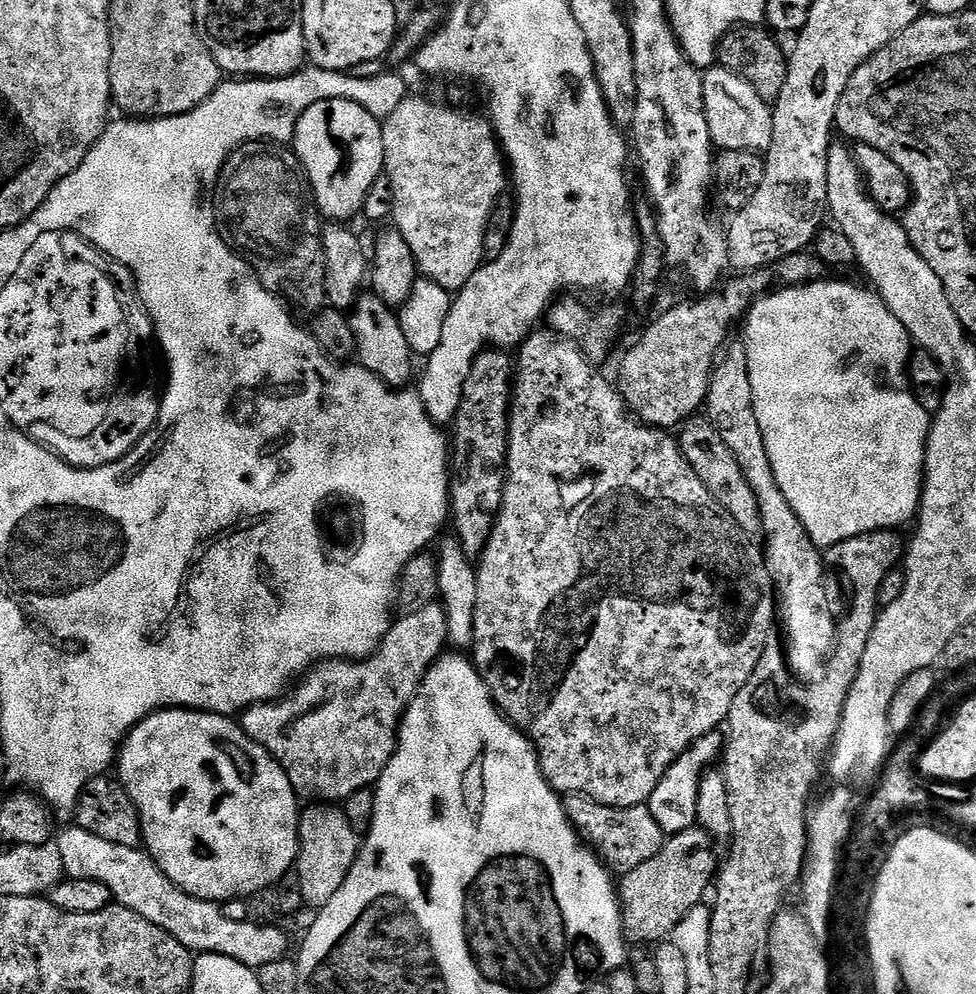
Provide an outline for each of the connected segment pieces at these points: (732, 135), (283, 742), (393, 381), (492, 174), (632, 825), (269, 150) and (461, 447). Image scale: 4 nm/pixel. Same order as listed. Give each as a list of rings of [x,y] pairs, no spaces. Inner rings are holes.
[[[713,66],[705,71],[703,77],[704,109],[713,145],[720,150],[767,153],[774,134],[769,101],[758,98],[758,90],[736,72]]]
[[[440,602],[430,603],[422,610],[401,615],[389,628],[388,633],[382,638],[382,642],[376,647],[376,651],[371,656],[366,657],[364,660],[325,658],[319,661],[315,666],[309,668],[299,683],[285,692],[280,699],[270,700],[267,704],[255,704],[252,708],[245,708],[239,717],[238,723],[243,728],[244,733],[255,744],[265,748],[282,766],[282,770],[286,770],[286,778],[290,778],[290,786],[294,786],[296,795],[301,801],[343,802],[350,798],[350,794],[358,794],[358,790],[372,788],[382,778],[390,758],[396,753],[396,742],[400,735],[400,721],[403,720],[406,710],[412,705],[412,700],[416,697],[416,692],[420,689],[420,684],[426,678],[426,674],[432,669],[433,664],[440,659],[448,643],[447,614],[444,605]]]
[[[361,294],[356,305],[350,309],[348,317],[350,330],[354,330],[356,343],[355,359],[360,367],[370,370],[383,384],[393,390],[400,390],[412,374],[414,353],[410,350],[410,342],[406,342],[406,334],[402,334],[399,315],[382,302],[382,298],[371,294]]]
[[[415,96],[404,99],[393,114],[388,115],[381,123],[381,128],[383,130],[384,174],[390,178],[390,186],[393,187],[394,191],[394,210],[390,217],[393,227],[396,227],[399,233],[402,234],[402,238],[406,240],[410,251],[414,253],[416,266],[421,275],[454,294],[464,288],[466,282],[474,276],[480,265],[485,261],[482,241],[485,238],[486,222],[489,220],[493,206],[500,202],[505,195],[505,188],[506,190],[508,188],[508,168],[503,159],[503,151],[499,141],[496,140],[495,132],[487,119],[470,118],[444,104],[424,98],[415,98]]]
[[[589,796],[563,797],[564,813],[572,823],[580,839],[604,861],[613,873],[623,874],[634,870],[634,866],[642,866],[642,862],[650,862],[654,854],[664,848],[666,833],[654,818],[654,814],[643,804],[633,808],[615,808],[599,804]]]
[[[249,142],[235,148],[216,179],[214,211],[225,244],[251,264],[266,291],[297,313],[315,314],[325,307],[326,258],[322,217],[312,195],[312,185],[308,183],[308,175],[295,151],[275,142]]]
[[[504,350],[479,352],[462,386],[462,402],[450,425],[450,528],[469,558],[479,558],[496,525],[508,463],[508,414],[514,362]]]

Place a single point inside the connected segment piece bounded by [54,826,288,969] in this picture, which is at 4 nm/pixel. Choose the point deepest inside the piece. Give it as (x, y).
(135, 881)

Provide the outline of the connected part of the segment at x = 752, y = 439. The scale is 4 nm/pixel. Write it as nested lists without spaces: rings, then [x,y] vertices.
[[[736,346],[736,348],[729,347],[727,351],[719,357],[718,363],[712,370],[712,381],[710,382],[710,390],[708,391],[708,398],[706,401],[706,418],[714,426],[714,430],[718,430],[718,434],[722,434],[722,442],[726,442],[726,446],[730,446],[730,450],[734,454],[734,458],[738,458],[738,466],[742,466],[742,474],[746,474],[746,482],[750,482],[750,490],[754,490],[754,494],[758,498],[758,510],[762,514],[762,526],[764,531],[762,533],[762,551],[764,553],[764,560],[768,564],[768,572],[772,575],[772,583],[778,589],[778,604],[782,609],[782,620],[784,616],[784,636],[788,639],[786,643],[786,664],[790,669],[793,677],[797,681],[809,680],[815,682],[824,674],[824,666],[828,662],[829,656],[832,655],[836,642],[838,639],[838,616],[832,613],[832,596],[828,593],[828,580],[824,577],[824,568],[826,569],[826,560],[822,555],[821,549],[817,548],[816,543],[810,539],[807,530],[802,526],[802,522],[798,518],[798,514],[794,514],[794,510],[790,506],[790,502],[786,502],[786,498],[782,494],[782,490],[778,486],[778,482],[774,478],[774,470],[770,466],[770,458],[766,454],[766,446],[768,441],[762,438],[762,426],[758,426],[758,414],[754,410],[754,390],[750,386],[750,370],[748,369],[748,357],[743,347]]]

